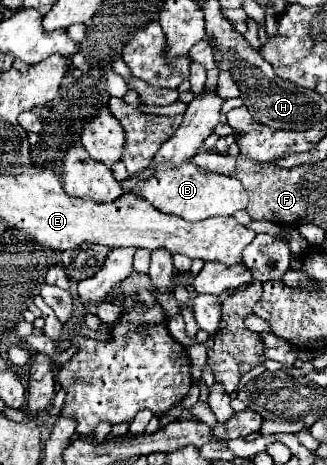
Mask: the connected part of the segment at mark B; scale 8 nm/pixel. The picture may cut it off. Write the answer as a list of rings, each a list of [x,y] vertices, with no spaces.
[[[184,161],[184,165],[156,165],[148,179],[138,181],[138,195],[150,201],[158,211],[178,215],[186,221],[204,221],[214,215],[234,215],[236,211],[246,209],[248,203],[248,195],[238,179],[210,173],[192,161]]]

